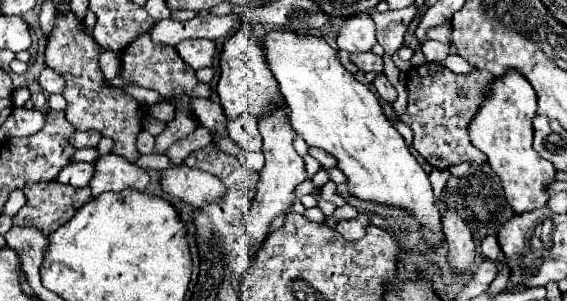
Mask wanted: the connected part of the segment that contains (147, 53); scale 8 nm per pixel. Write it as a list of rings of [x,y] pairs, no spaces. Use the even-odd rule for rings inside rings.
[[[151,30],[141,32],[121,54],[121,78],[139,84],[143,88],[149,90],[157,90],[163,98],[173,98],[179,94],[189,94],[193,98],[209,98],[211,96],[211,86],[205,82],[199,82],[195,78],[195,70],[183,62],[183,58],[179,56],[179,52],[175,50],[175,46],[167,46],[167,44],[155,44],[151,40]]]

